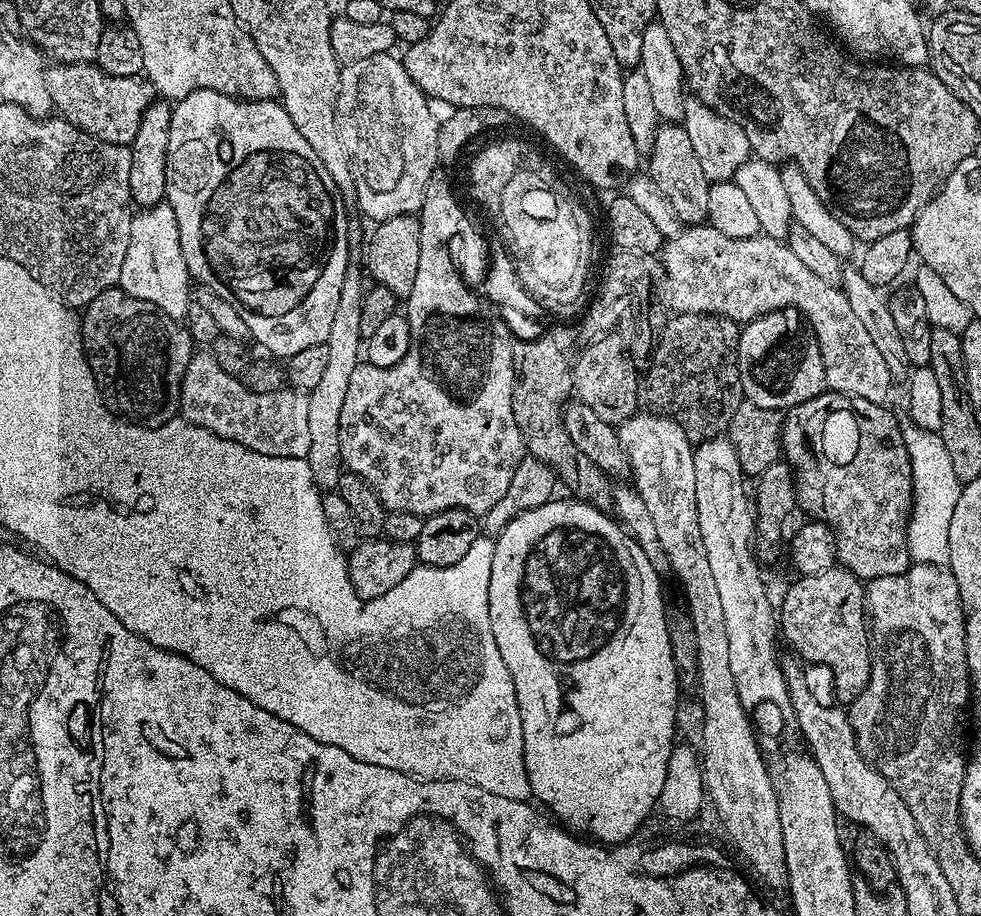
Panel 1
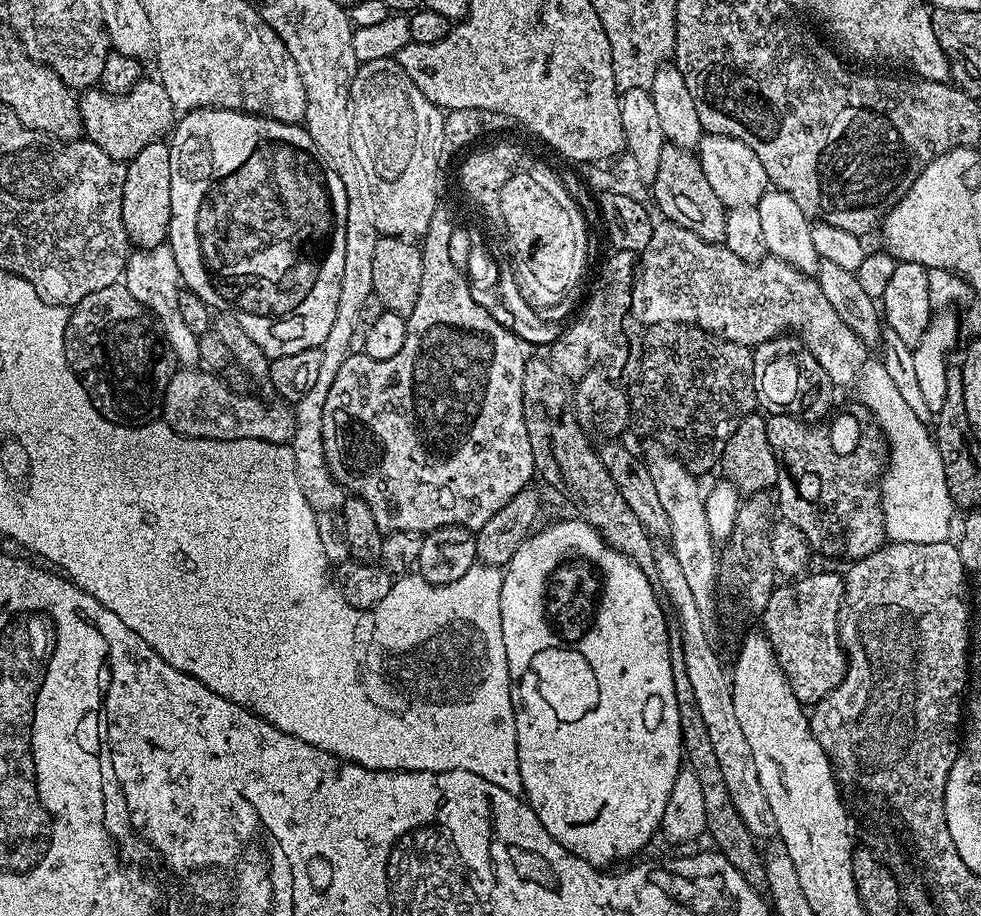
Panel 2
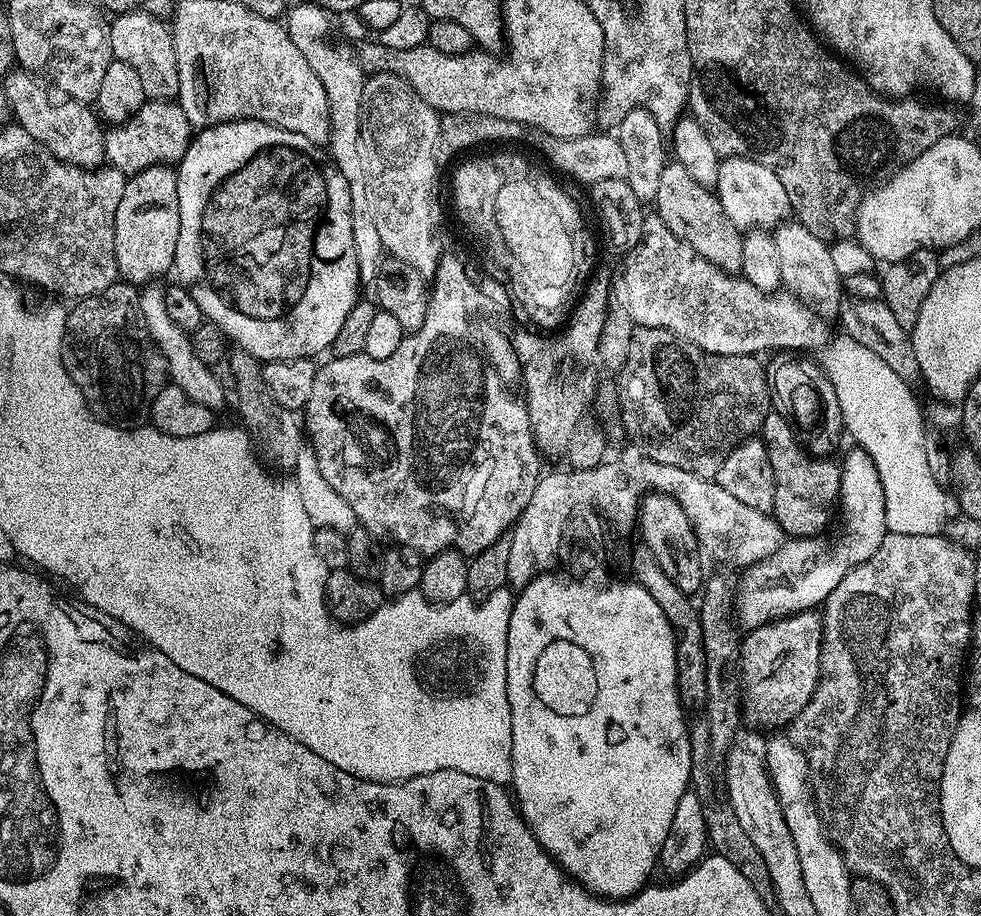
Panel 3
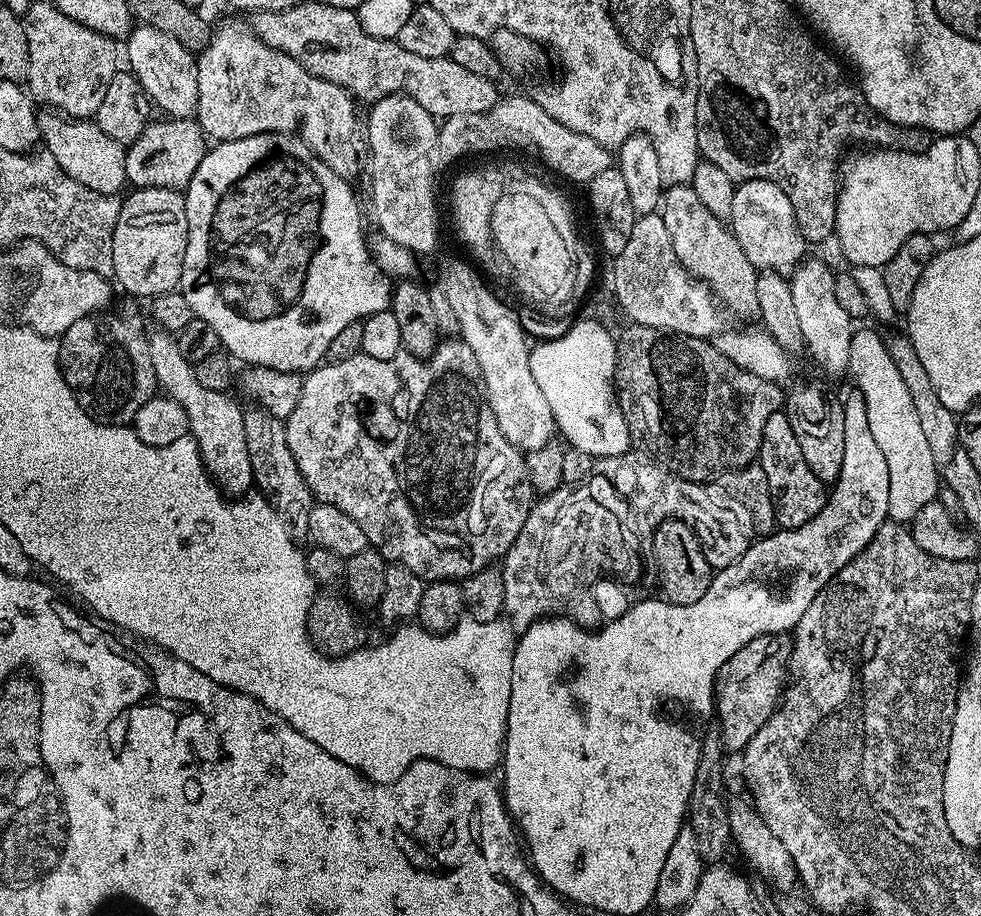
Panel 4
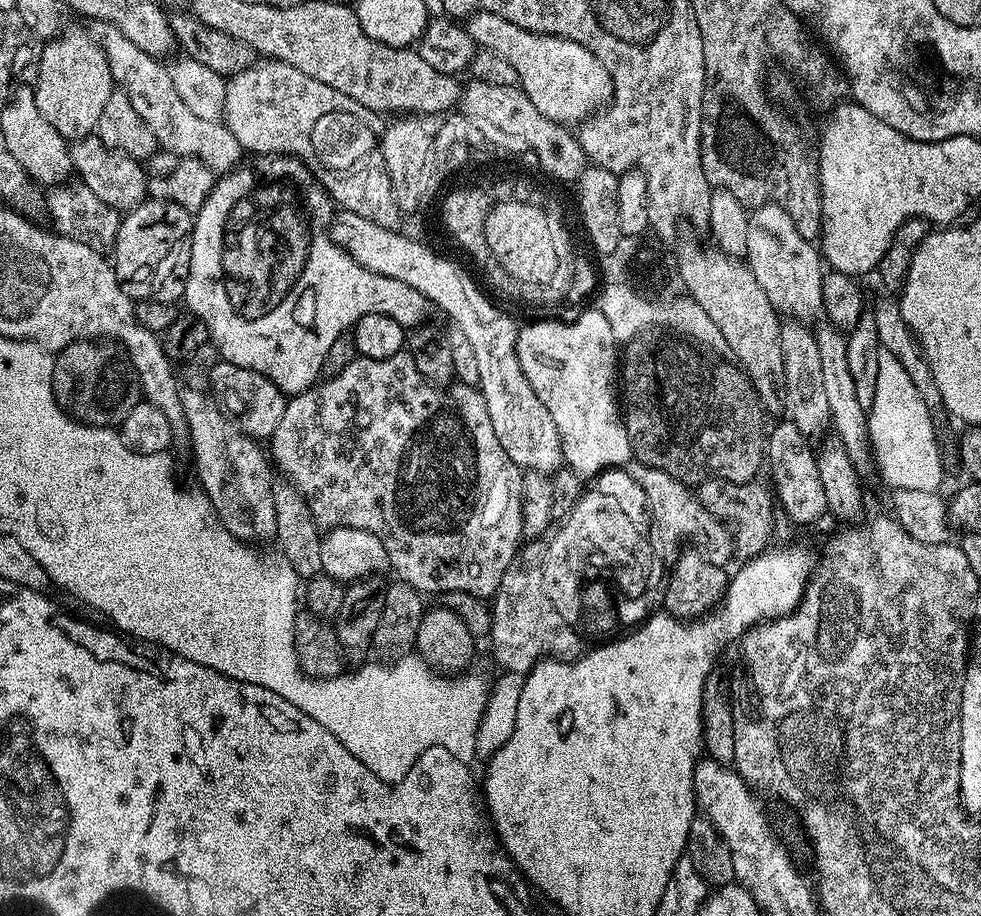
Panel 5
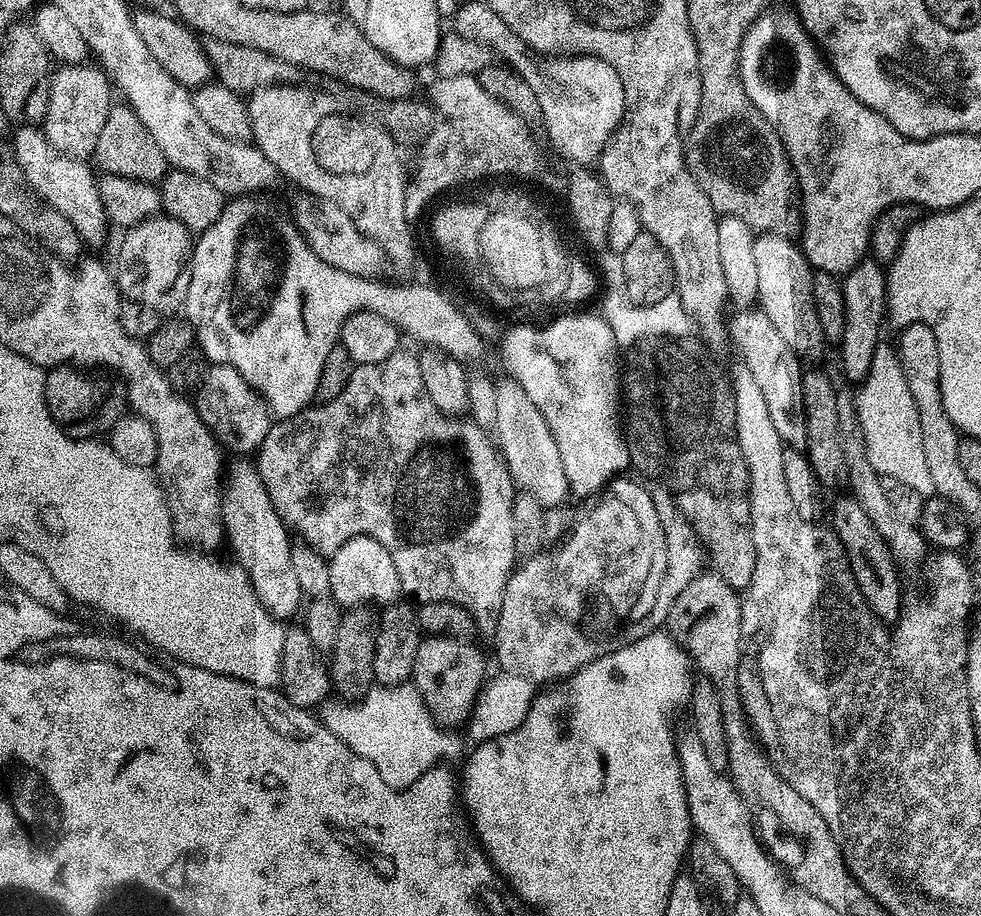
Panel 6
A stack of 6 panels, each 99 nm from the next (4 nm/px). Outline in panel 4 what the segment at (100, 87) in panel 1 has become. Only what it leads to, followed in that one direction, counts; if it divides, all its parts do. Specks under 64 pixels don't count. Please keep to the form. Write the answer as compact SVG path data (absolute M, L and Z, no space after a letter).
M194 118L153 119L133 144L127 145L126 174L128 184L137 188L175 188L187 189L194 170L202 162L206 151L206 137L200 124Z

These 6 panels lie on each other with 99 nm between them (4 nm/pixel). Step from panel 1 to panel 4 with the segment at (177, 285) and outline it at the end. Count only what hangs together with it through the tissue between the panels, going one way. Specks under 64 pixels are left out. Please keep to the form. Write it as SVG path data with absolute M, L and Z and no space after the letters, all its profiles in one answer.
M153 331L148 337L148 345L159 391L186 410L189 433L198 446L208 475L215 480L221 493L232 498L243 497L254 484L250 454L246 452L244 408L236 405L228 392L208 390L198 382L193 365L182 354L180 341L173 333Z

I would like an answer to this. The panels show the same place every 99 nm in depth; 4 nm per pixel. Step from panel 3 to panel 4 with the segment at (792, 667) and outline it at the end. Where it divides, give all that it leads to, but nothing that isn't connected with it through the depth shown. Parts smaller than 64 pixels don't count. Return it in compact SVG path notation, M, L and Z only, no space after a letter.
M784 634L759 636L734 658L727 660L716 672L714 685L714 716L720 719L718 731L724 747L729 753L740 754L747 742L771 718L778 707L778 701L788 679L788 659L792 656L792 645Z

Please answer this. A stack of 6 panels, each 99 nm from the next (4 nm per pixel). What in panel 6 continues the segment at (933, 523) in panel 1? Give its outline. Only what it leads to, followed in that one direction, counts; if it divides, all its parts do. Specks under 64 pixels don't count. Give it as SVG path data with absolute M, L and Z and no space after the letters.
M881 342L874 350L874 358L870 358L870 370L859 385L860 393L855 393L856 420L860 423L860 434L864 437L866 458L870 458L870 466L880 473L881 477L902 482L902 486L910 486L910 490L918 490L925 498L936 491L934 481L930 478L930 469L926 466L926 453L922 451L922 430L918 427L918 406L914 406L914 398L910 394L910 386L906 386L906 378L900 369L898 354L891 343Z

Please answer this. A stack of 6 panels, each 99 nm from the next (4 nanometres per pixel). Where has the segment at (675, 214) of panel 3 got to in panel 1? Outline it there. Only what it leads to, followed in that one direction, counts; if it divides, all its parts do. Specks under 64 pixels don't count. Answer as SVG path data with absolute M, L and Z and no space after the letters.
M661 123L660 129L654 134L652 151L646 156L646 171L654 178L654 182L658 182L658 190L666 194L666 202L674 206L674 214L678 214L681 225L691 226L707 221L712 184L706 174L702 174L702 166L694 154L690 134L686 134L683 123Z

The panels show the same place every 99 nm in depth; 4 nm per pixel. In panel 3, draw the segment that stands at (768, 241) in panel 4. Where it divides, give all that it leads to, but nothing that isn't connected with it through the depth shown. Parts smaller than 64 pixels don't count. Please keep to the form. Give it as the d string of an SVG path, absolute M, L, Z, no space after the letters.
M745 156L721 159L718 166L718 182L714 191L722 202L722 210L726 210L730 222L734 222L741 230L749 226L768 226L764 224L776 226L789 219L788 195L778 174L774 174L774 170L758 162L747 160Z

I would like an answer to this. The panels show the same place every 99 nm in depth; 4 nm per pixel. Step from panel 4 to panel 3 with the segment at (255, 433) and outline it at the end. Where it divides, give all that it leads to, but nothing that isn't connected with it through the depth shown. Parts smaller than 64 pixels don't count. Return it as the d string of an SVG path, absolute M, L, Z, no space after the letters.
M233 347L227 353L226 359L237 383L234 397L236 397L236 408L240 411L239 423L252 437L257 453L269 465L277 464L280 468L292 470L302 447L301 417L295 412L286 410L286 406L278 406L278 402L274 402L274 394L270 394L270 386L266 386L266 378L262 378L261 361L256 360L254 354Z

